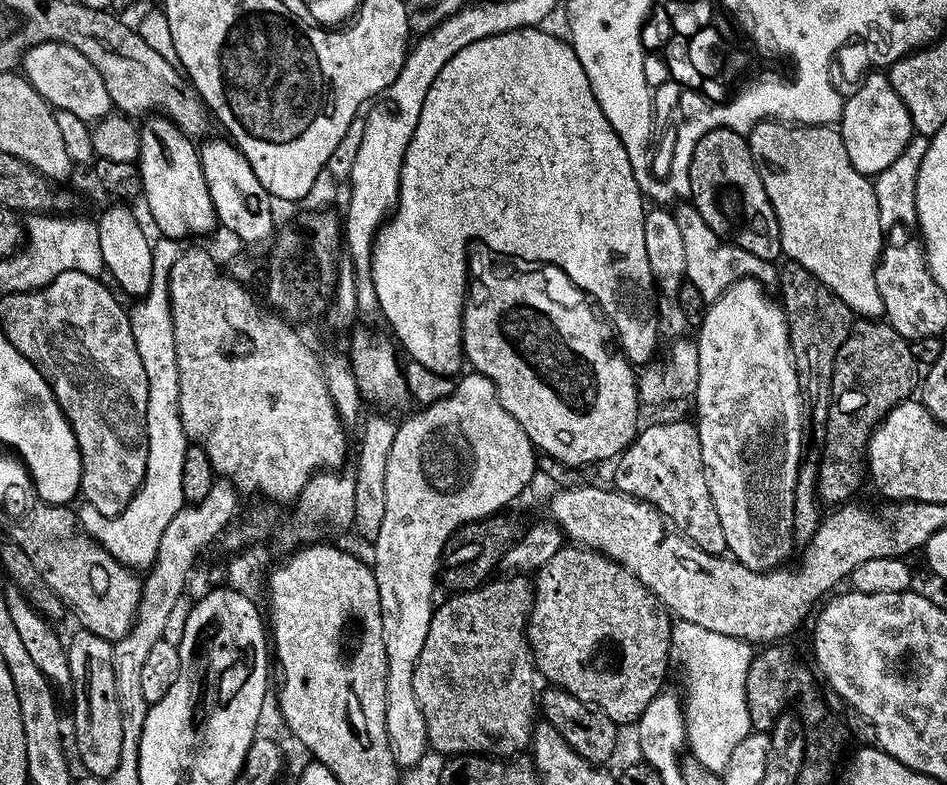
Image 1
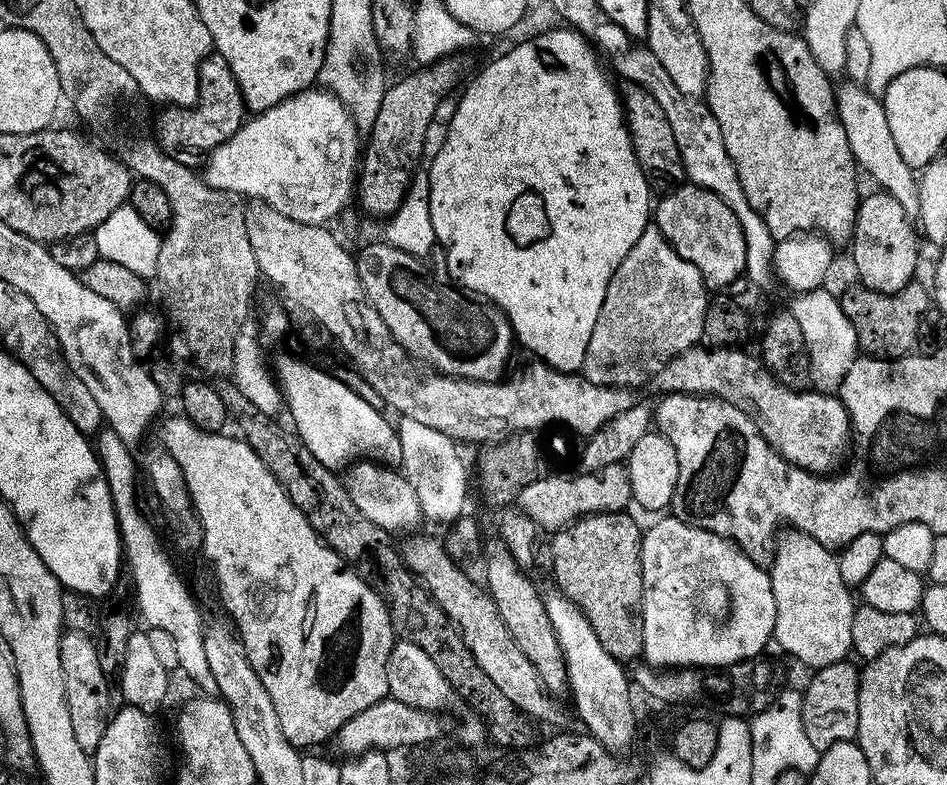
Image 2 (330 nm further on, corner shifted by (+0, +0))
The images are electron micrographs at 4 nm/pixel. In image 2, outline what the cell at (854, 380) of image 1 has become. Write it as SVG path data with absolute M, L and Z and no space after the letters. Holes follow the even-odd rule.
M859 282L853 283L853 285L853 288L846 289L842 294L839 293L838 299L846 318L850 318L850 322L858 334L861 349L869 357L878 360L903 360L904 357L913 355L917 351L918 341L921 339L921 329L925 323L924 315L928 312L928 304L930 308L929 289L927 292L919 282L913 282L902 290L898 290L896 295L891 296L882 294L878 290L870 290Z

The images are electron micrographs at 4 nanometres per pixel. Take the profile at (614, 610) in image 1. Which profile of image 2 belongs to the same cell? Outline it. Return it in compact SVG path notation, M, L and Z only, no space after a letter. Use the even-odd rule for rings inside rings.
M623 511L595 512L593 516L582 516L568 527L559 529L552 540L552 576L556 579L555 587L568 596L570 602L579 606L594 634L598 634L598 642L602 642L608 653L621 662L635 661L644 651L644 591L640 561L642 528L636 525L634 517L628 515L627 511Z

